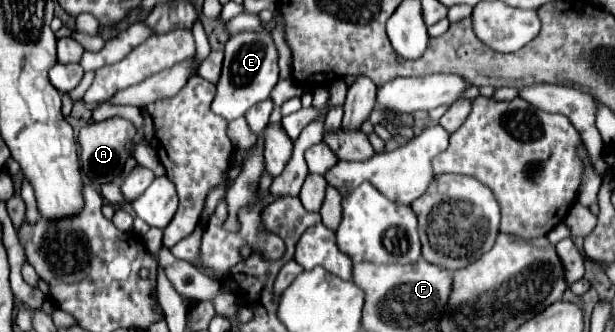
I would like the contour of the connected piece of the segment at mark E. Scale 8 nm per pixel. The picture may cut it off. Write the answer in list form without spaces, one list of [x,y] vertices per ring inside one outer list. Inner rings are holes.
[[[269,31],[263,33],[237,33],[237,37],[229,37],[225,45],[225,61],[221,79],[217,83],[217,95],[211,103],[211,111],[215,115],[225,117],[227,121],[233,121],[237,117],[243,117],[245,111],[259,101],[269,99],[271,89],[279,81],[279,67],[277,67],[277,47]]]

